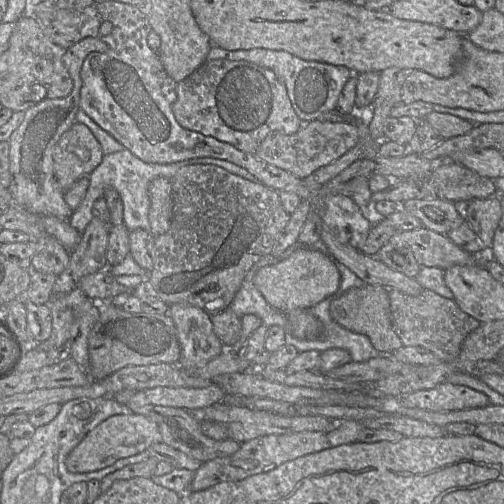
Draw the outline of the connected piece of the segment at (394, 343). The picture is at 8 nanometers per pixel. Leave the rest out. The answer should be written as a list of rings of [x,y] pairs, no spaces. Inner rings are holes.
[[[377,284],[353,287],[330,298],[332,318],[344,328],[369,337],[373,346],[381,354],[391,354],[403,346],[392,324],[388,290]]]

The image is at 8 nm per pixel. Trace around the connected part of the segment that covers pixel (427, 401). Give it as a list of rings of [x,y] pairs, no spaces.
[[[444,381],[434,388],[418,390],[399,397],[410,407],[430,411],[454,411],[484,407],[490,403],[489,397],[465,385]]]

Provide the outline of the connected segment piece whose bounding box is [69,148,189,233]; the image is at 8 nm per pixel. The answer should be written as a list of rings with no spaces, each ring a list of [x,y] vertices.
[[[127,148],[104,155],[101,163],[87,176],[89,180],[87,192],[81,203],[72,212],[69,218],[70,225],[83,233],[95,218],[94,202],[104,197],[104,193],[108,188],[113,188],[119,193],[123,203],[123,218],[126,228],[129,231],[143,229],[150,232],[148,217],[150,208],[148,185],[150,181],[157,177],[165,177],[170,180],[180,168],[188,164],[189,160],[170,164],[146,163]]]

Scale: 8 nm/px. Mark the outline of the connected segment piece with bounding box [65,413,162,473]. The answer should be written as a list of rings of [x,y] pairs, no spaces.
[[[129,413],[114,415],[89,431],[68,454],[66,467],[73,473],[87,473],[111,466],[117,460],[136,455],[154,443],[162,442],[156,422],[144,415]]]

